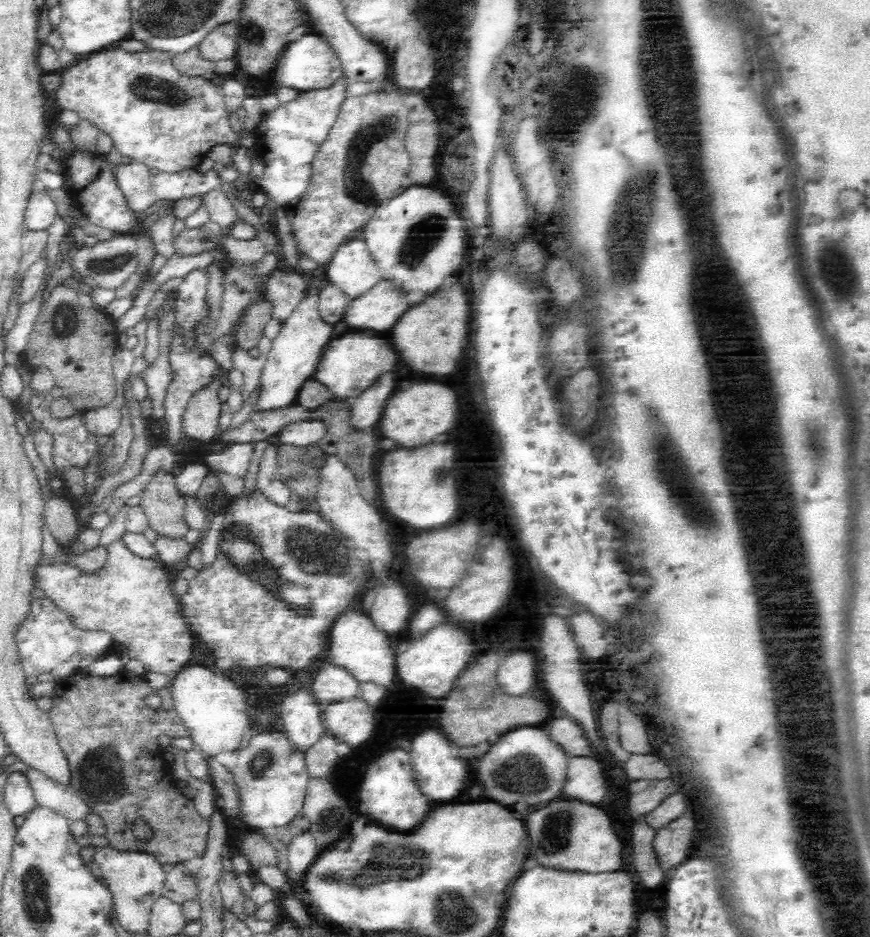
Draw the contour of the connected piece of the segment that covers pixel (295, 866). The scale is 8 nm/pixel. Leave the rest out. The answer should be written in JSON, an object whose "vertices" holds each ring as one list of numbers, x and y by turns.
{"vertices":[[309,832,296,836,287,844,287,858,289,863,288,880,301,880,308,872,308,868,319,857,319,850]]}

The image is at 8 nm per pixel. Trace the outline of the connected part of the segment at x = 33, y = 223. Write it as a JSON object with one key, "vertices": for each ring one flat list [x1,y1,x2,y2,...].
{"vertices":[[36,188,27,202,24,215,24,226,30,232,47,230,57,216,57,206,43,189]]}

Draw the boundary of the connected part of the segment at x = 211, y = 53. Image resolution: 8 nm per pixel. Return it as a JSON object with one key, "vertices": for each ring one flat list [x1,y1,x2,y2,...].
{"vertices":[[238,20,223,22,210,30,199,44,202,58,218,62,224,58,235,58,237,52]]}

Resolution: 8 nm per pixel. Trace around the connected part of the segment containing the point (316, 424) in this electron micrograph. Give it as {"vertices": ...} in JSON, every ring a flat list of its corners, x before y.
{"vertices":[[301,420,283,426,274,436,277,444,303,447,316,444,325,434,325,424,319,420]]}

